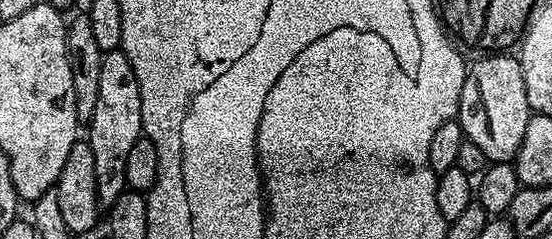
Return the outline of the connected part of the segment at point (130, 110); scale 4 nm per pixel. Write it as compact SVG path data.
M121 50L107 52L102 57L100 66L100 90L96 94L96 110L92 114L88 125L88 139L92 146L92 154L96 157L96 190L98 203L109 206L120 198L122 192L127 191L124 162L128 162L128 150L132 150L132 142L136 142L142 135L142 115L140 114L140 86L136 82L136 74L132 70L132 62Z

